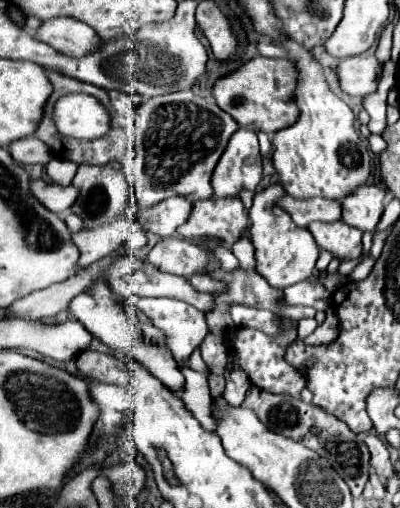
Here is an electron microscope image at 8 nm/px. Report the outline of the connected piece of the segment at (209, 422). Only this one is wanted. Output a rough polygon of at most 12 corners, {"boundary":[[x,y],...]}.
{"boundary":[[181,369],[183,403],[215,433],[207,375]]}

